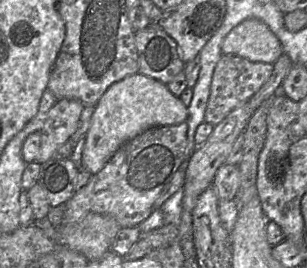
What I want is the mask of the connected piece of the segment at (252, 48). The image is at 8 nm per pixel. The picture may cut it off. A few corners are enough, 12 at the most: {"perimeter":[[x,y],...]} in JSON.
{"perimeter":[[256,18],[225,37],[223,55],[274,64],[281,42]]}

